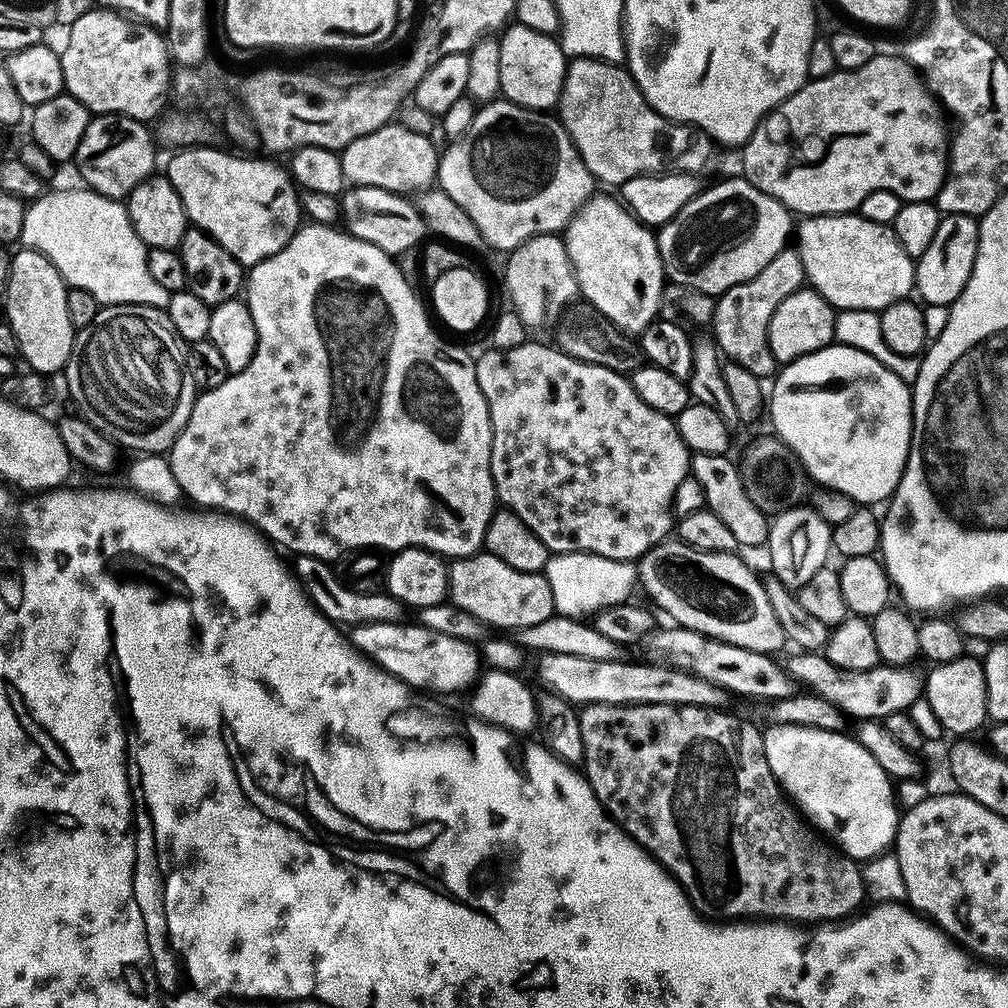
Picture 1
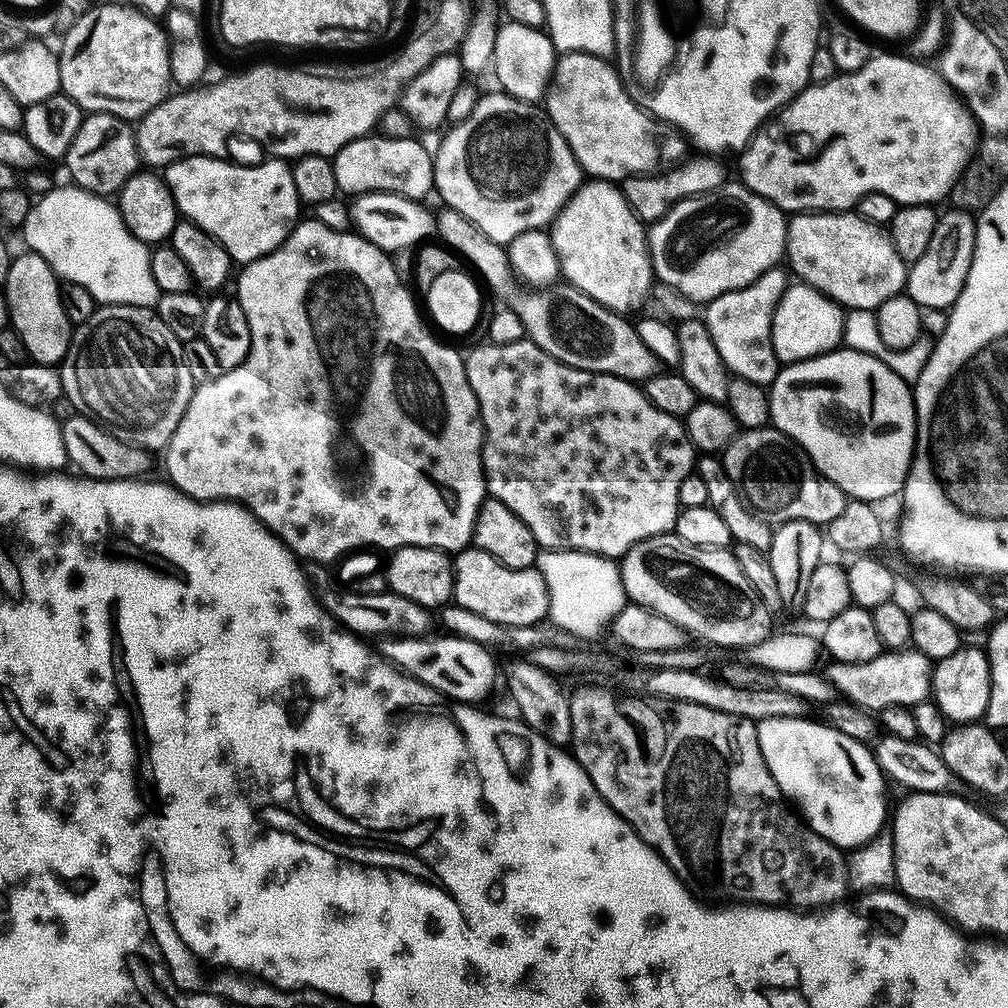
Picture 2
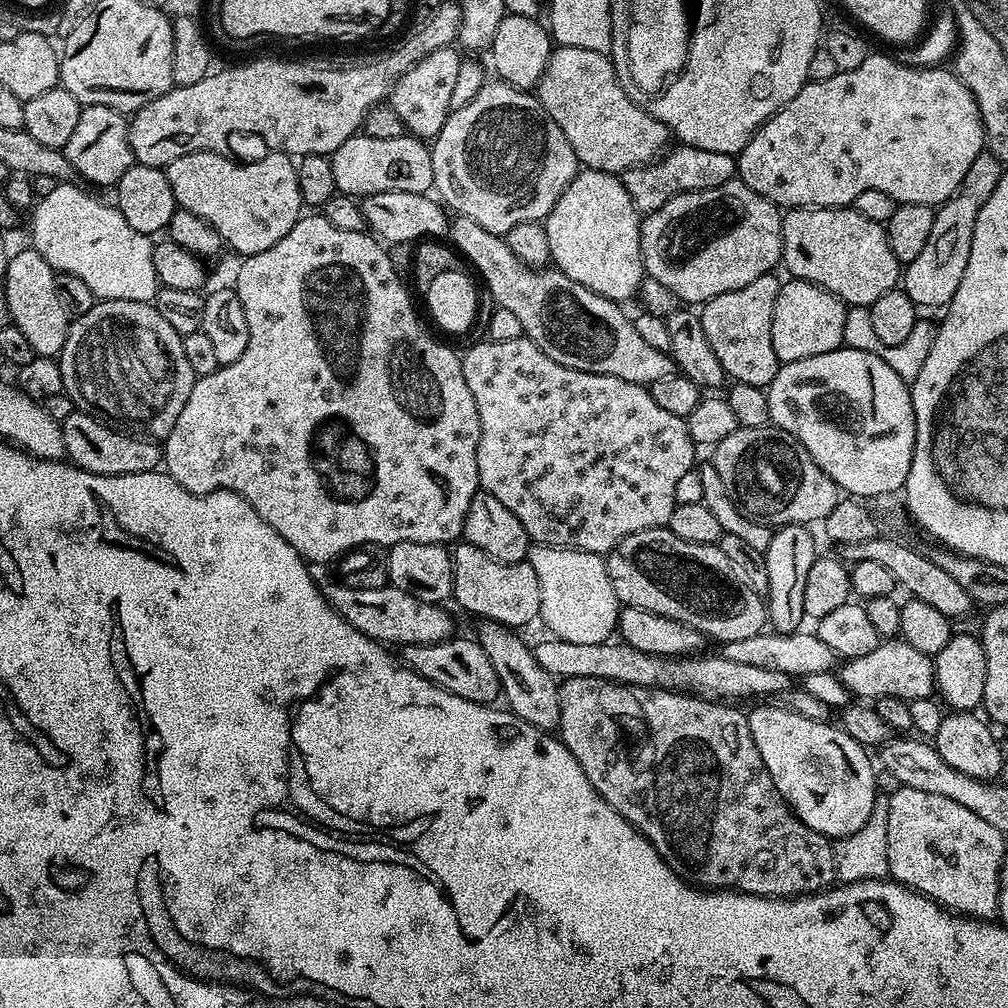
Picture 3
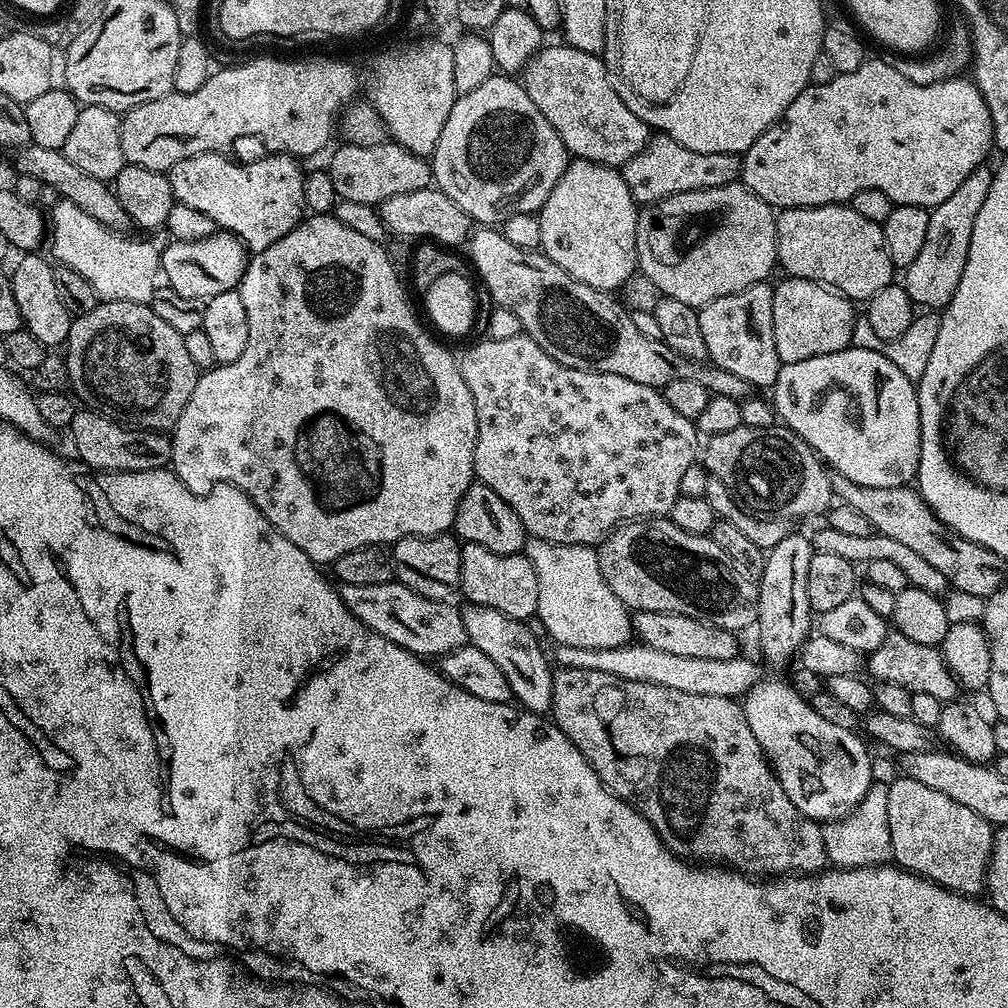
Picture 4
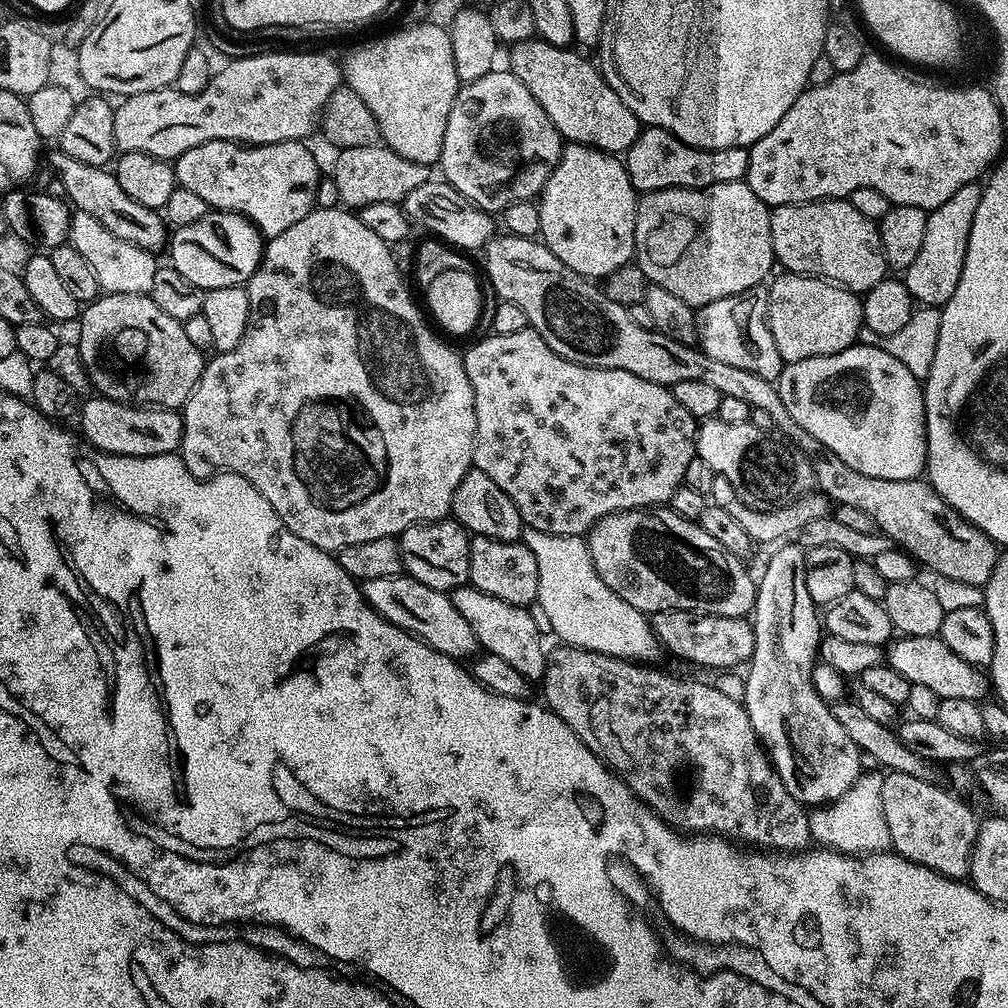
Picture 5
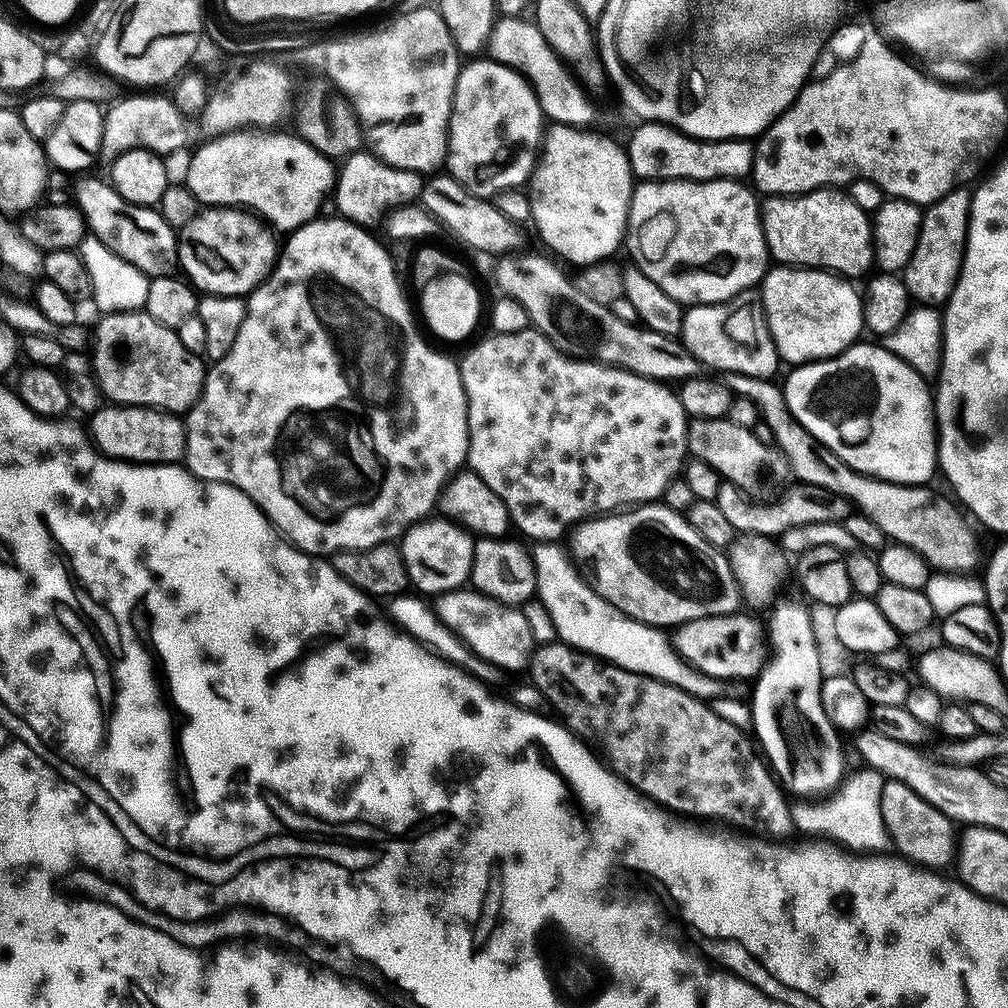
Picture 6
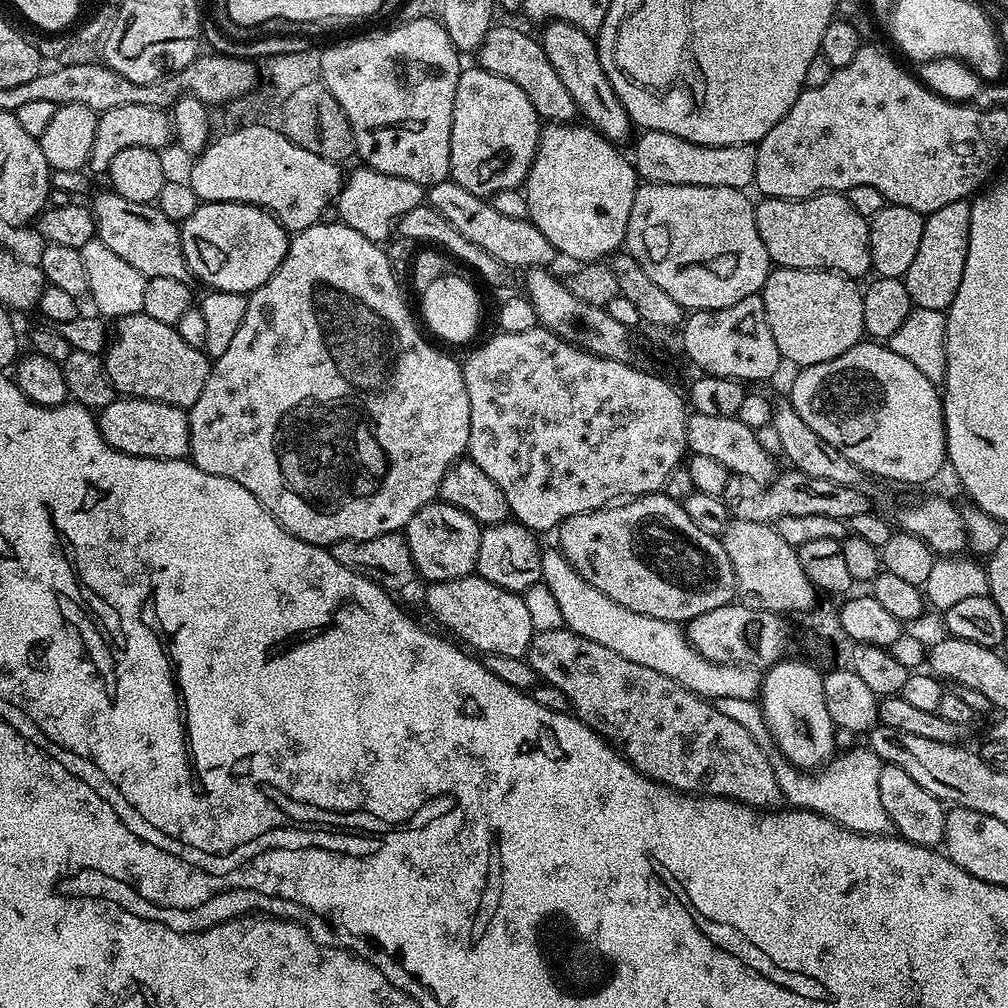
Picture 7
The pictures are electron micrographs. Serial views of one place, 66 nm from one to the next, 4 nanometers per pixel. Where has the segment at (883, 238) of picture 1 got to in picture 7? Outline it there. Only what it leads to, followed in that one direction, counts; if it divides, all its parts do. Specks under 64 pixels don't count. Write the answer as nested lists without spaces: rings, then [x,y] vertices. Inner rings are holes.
[[[829,190],[802,200],[770,196],[761,201],[755,205],[756,225],[773,265],[831,270],[849,278],[869,275],[872,267],[868,249],[869,221],[850,206],[847,195]]]

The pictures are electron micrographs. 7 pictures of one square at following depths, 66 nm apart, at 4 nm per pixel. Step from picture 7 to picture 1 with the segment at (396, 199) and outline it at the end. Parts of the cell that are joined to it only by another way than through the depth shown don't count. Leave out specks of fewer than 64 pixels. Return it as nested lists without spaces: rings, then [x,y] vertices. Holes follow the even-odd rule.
[[[399,122],[384,124],[378,130],[350,142],[339,153],[344,179],[361,189],[380,188],[397,194],[419,193],[433,187],[438,176],[438,148],[428,136],[403,128]]]

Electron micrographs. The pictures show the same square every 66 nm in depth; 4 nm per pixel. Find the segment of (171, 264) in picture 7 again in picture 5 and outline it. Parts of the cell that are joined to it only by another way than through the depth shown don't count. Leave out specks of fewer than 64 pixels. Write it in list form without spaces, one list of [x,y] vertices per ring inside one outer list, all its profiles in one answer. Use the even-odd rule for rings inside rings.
[[[56,154],[52,164],[60,171],[60,184],[65,192],[63,195],[73,205],[76,203],[75,207],[79,211],[93,216],[109,235],[148,254],[154,253],[155,248],[160,248],[163,244],[165,247],[165,221],[153,209],[146,208],[129,198],[122,190],[122,186],[118,186],[115,175],[107,167],[83,164],[63,154]]]

